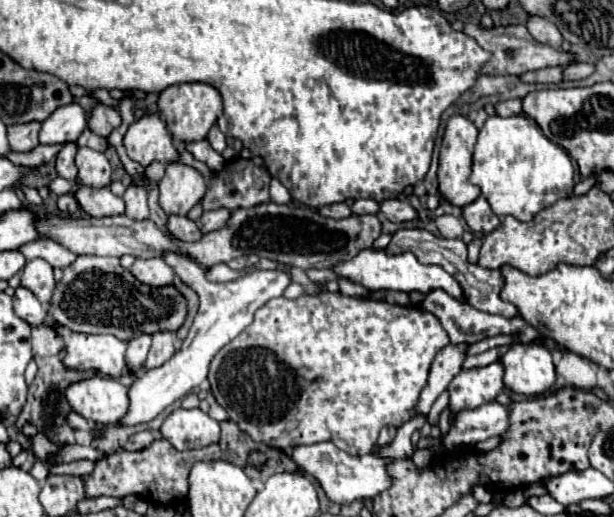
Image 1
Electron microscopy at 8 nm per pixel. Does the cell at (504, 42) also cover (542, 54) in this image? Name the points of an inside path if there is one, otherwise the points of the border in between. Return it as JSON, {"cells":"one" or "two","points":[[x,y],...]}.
{"cells":"one","points":[[524,43]]}

